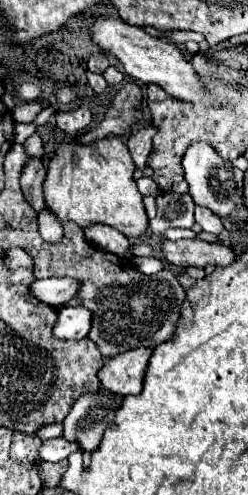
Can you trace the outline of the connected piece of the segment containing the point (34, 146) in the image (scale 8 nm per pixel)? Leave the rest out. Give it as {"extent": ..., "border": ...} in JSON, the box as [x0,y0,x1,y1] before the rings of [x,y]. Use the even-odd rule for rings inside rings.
{"extent":[23,132,45,160],"border":[[[37,132],[25,140],[23,148],[25,148],[27,156],[29,156],[29,158],[33,158],[33,160],[41,160],[41,158],[43,158],[43,154],[45,154],[45,152],[43,152],[43,142],[41,142],[41,138],[39,138],[39,134],[37,134]]]}

